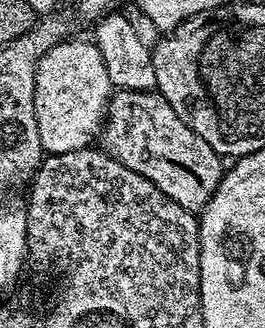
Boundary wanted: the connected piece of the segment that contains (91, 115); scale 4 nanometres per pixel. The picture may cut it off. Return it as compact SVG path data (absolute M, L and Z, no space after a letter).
M72 38L53 46L37 61L35 71L35 113L37 134L44 153L56 156L81 150L100 135L113 87L98 46L90 39Z

